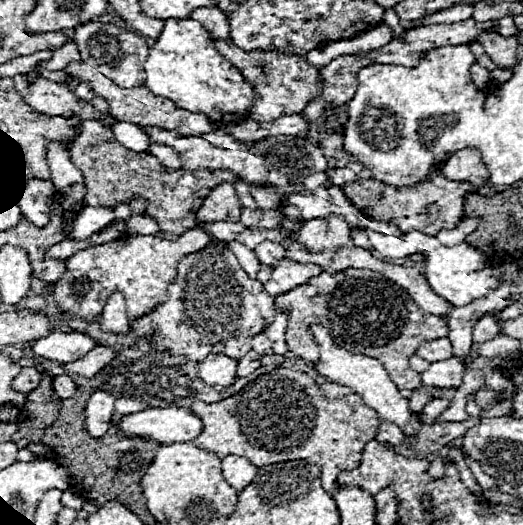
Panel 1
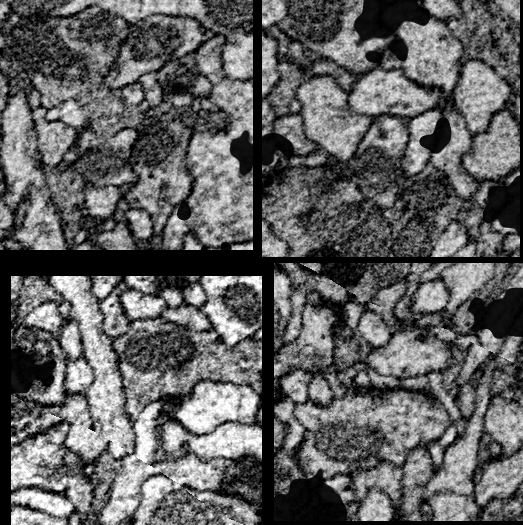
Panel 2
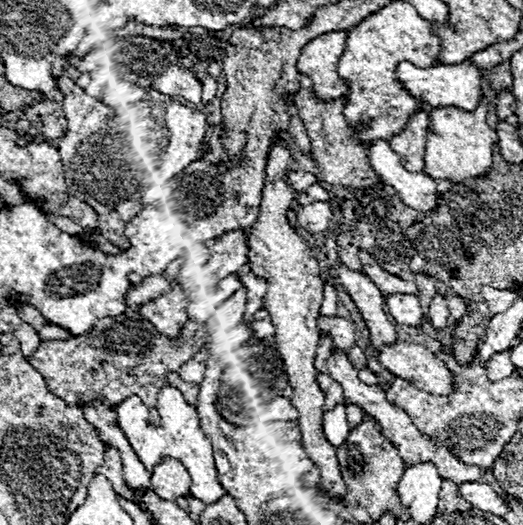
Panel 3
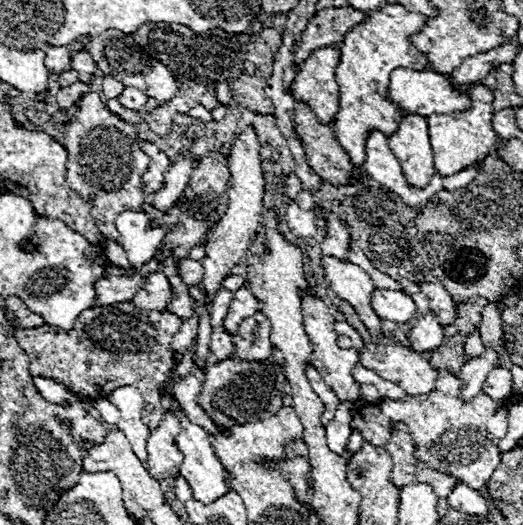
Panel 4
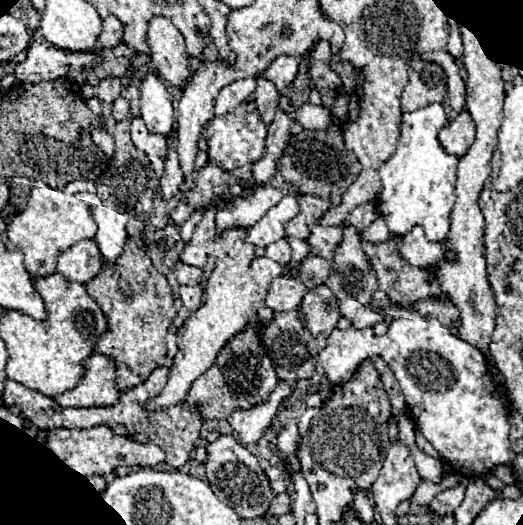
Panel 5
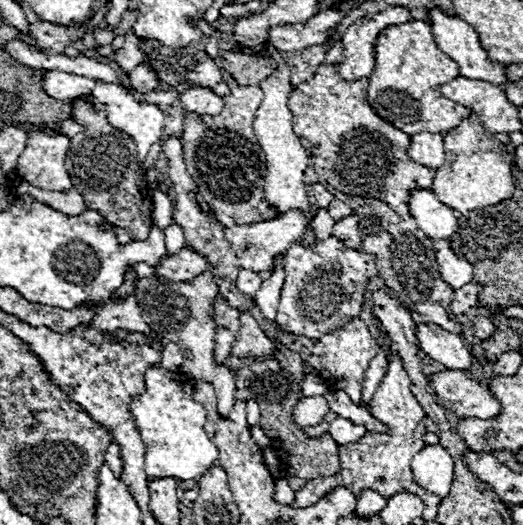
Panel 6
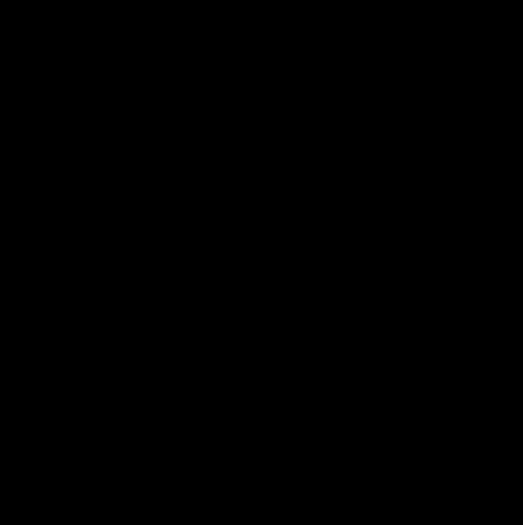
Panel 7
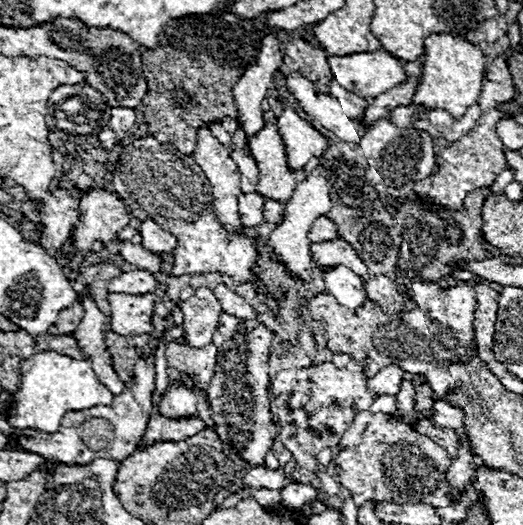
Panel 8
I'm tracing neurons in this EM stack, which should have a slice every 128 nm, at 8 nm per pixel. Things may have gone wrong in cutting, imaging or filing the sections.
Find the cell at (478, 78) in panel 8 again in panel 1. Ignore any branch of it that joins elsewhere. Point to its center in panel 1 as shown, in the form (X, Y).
(183, 487)

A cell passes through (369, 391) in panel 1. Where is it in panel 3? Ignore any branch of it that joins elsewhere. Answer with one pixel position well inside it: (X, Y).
(295, 291)

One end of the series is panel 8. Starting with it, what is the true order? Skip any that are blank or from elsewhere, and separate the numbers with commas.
8, 2, 4, 3, 5, 6, 1

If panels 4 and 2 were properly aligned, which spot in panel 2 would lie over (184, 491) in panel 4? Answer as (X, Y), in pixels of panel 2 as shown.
(75, 498)

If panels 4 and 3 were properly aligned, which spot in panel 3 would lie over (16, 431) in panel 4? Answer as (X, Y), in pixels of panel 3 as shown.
(20, 439)

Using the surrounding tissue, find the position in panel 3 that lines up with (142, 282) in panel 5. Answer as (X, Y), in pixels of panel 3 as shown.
(357, 164)

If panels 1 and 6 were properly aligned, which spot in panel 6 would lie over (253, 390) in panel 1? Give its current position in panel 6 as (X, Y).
(362, 193)

